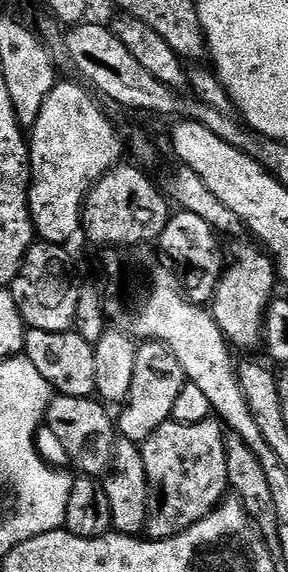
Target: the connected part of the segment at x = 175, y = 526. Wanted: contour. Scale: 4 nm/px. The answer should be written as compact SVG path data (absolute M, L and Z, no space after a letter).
M216 417L201 423L169 421L143 443L146 477L155 494L156 491L160 494L160 515L152 513L148 517L146 535L149 540L182 534L224 502L230 491L227 448L225 428Z

